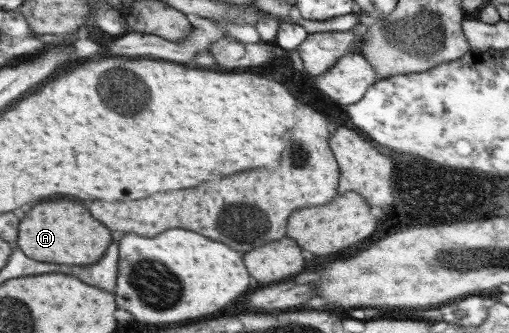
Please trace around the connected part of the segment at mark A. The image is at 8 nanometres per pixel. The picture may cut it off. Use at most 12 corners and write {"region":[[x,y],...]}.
{"region":[[65,198],[19,220],[17,248],[37,262],[97,262],[111,234]]}

